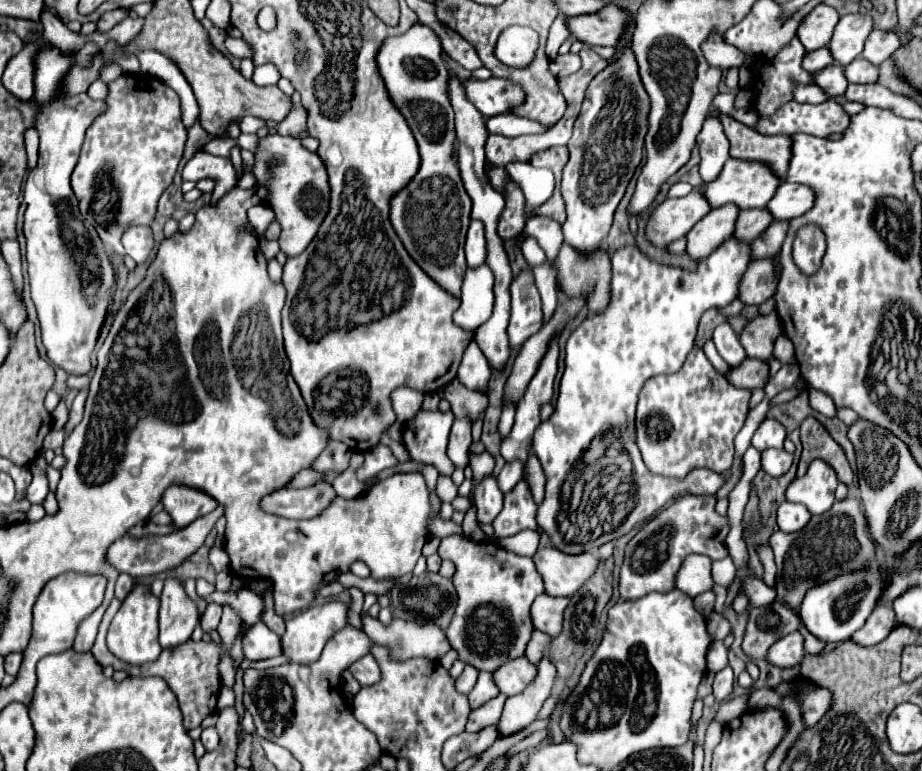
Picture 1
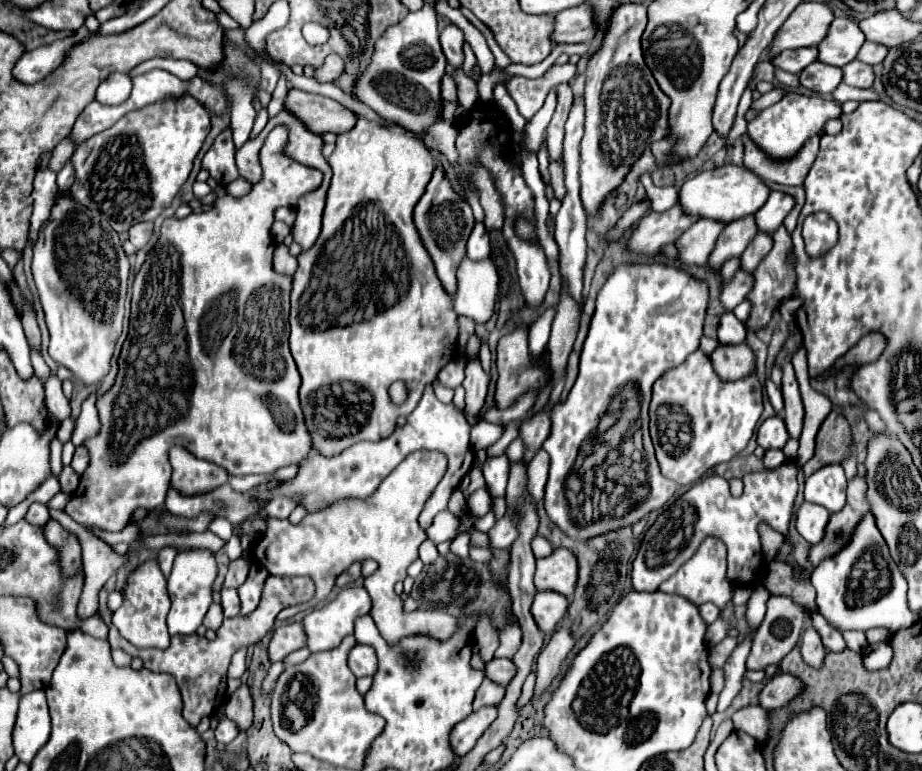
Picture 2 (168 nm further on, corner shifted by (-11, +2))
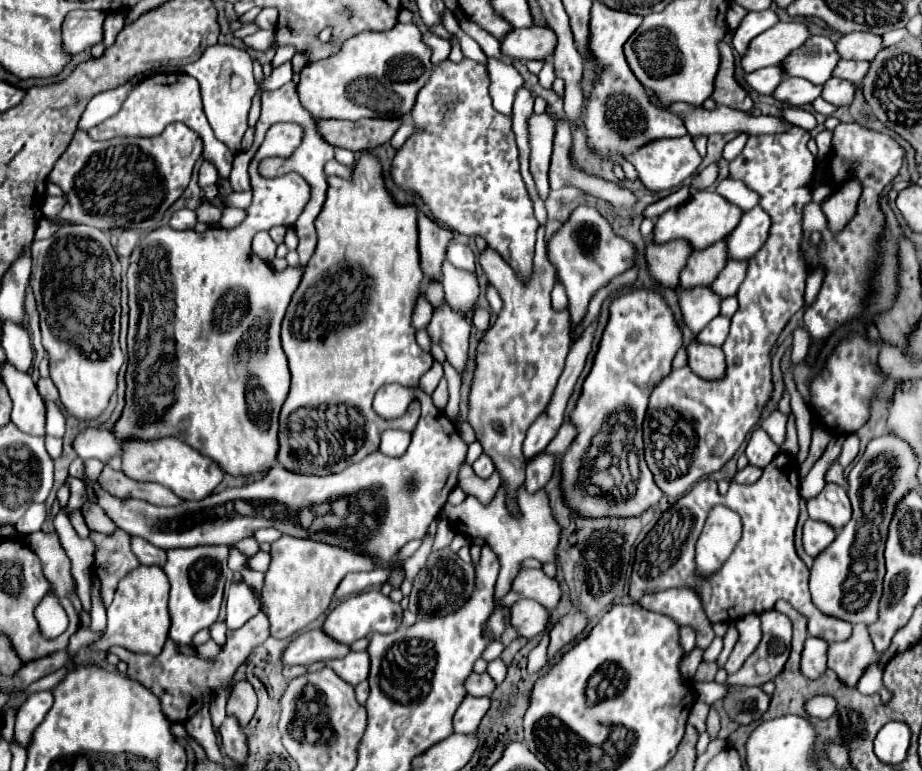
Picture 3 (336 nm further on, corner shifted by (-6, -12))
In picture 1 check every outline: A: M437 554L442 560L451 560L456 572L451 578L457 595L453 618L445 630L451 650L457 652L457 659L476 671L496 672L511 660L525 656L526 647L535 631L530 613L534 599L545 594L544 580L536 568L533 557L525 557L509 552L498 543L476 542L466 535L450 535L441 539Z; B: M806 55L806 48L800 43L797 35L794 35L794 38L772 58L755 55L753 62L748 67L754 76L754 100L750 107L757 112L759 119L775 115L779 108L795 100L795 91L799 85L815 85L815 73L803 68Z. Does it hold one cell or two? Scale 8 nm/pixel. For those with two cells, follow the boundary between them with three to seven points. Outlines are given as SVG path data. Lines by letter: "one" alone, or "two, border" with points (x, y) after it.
A: one
B: one

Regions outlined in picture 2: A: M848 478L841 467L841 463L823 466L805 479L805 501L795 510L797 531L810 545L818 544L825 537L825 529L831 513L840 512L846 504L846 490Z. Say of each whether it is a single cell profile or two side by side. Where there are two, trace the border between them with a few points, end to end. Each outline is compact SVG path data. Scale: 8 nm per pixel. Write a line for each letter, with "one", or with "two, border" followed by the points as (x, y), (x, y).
A: two, border (805, 501), (818, 503), (830, 513)

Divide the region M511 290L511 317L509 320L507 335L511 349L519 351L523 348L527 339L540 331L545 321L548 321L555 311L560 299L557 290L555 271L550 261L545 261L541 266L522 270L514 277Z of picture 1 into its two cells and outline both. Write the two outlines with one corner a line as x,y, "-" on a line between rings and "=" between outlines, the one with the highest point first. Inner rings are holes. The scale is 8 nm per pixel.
545,261
541,266
530,269
542,299
544,319
548,321
553,316
556,305
558,305
561,297
557,290
555,271
553,271
550,261
=
531,269
522,270
514,277
511,290
511,317
507,335
511,349
519,351
527,339
545,324
542,299

